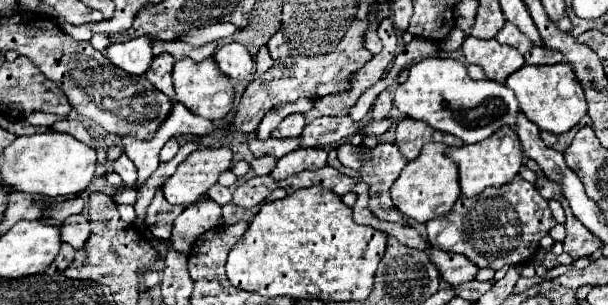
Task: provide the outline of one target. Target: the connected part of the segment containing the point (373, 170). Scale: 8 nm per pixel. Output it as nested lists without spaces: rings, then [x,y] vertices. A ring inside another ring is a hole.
[[[350,142],[342,144],[338,148],[338,160],[348,166],[348,168],[354,168],[362,174],[362,180],[366,184],[370,184],[370,210],[376,218],[380,220],[386,220],[386,222],[398,222],[398,224],[406,224],[404,216],[394,208],[392,200],[390,200],[390,188],[392,184],[398,180],[400,172],[404,170],[404,166],[408,164],[408,160],[400,154],[398,146],[394,142],[380,142],[376,144],[374,148],[368,148],[368,146],[352,146]]]

